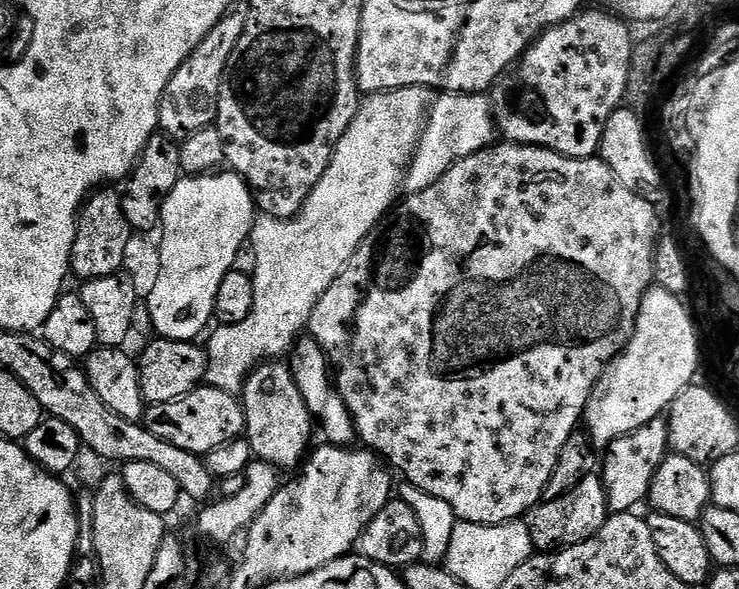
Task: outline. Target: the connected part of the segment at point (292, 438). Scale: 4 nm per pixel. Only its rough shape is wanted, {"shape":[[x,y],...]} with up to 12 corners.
{"shape":[[284,362],[244,382],[253,457],[299,469],[314,421]]}

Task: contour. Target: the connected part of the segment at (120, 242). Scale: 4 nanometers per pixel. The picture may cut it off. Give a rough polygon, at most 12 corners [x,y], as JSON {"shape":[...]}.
{"shape":[[97,190],[76,222],[71,275],[117,275],[132,228],[119,191]]}

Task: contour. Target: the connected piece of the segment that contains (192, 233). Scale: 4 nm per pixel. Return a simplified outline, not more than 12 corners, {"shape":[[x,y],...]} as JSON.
{"shape":[[237,172],[181,178],[162,206],[152,314],[203,337],[258,209]]}

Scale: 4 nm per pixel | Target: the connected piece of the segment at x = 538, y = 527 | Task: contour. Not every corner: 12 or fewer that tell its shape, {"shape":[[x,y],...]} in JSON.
{"shape":[[603,479],[541,500],[526,523],[533,549],[586,542],[608,521]]}

